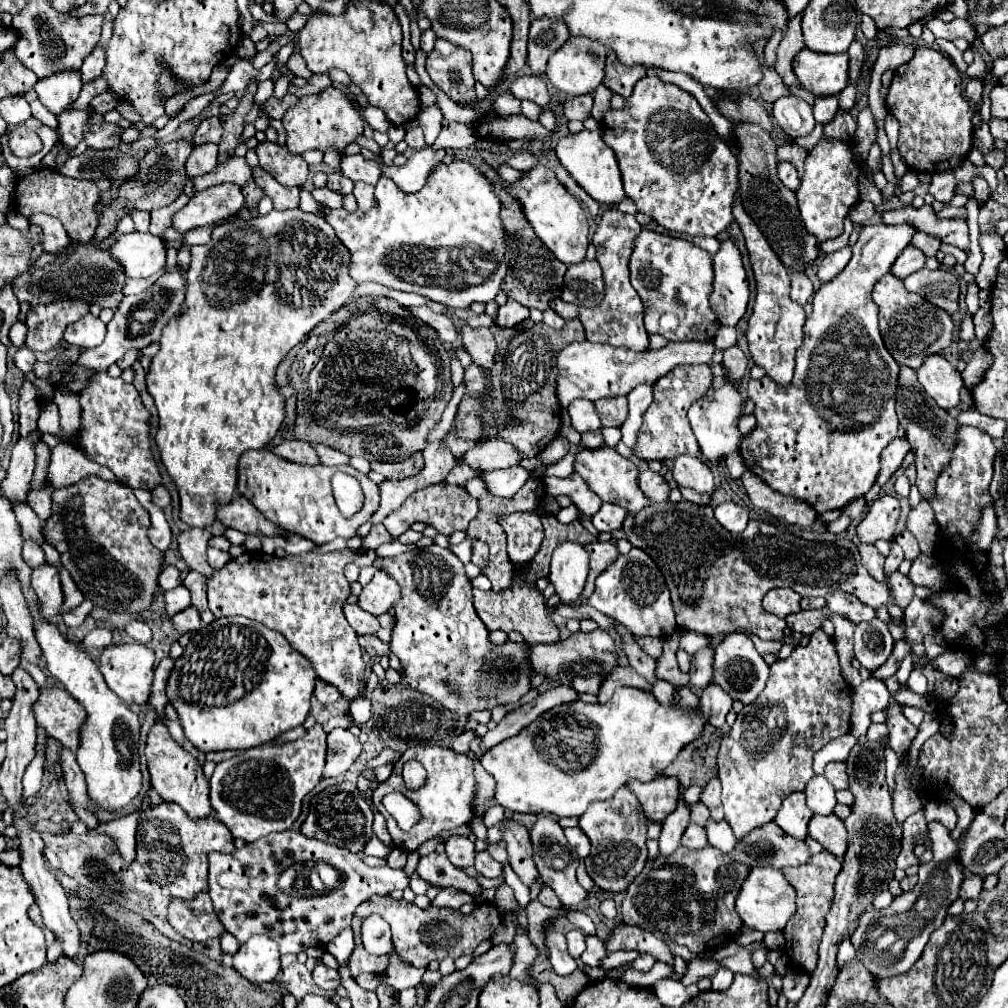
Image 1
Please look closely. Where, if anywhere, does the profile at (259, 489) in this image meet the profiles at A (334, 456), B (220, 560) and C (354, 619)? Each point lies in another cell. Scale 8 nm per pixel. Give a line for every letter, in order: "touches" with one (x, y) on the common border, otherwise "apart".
A: touches (333, 465)
B: apart
C: apart

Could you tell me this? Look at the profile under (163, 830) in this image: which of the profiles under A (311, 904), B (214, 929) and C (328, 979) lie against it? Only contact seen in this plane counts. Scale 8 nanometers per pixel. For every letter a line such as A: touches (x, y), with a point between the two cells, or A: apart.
A: touches (208, 863)
B: touches (189, 898)
C: apart

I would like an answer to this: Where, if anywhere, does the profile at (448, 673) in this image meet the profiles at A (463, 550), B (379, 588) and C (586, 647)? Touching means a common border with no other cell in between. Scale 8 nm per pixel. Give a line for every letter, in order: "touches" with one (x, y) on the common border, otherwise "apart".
A: touches (455, 555)
B: touches (396, 582)
C: touches (530, 662)

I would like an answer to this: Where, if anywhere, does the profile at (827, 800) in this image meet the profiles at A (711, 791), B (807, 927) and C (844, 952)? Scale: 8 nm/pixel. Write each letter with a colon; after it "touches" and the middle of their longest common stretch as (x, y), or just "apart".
A: apart
B: apart
C: apart

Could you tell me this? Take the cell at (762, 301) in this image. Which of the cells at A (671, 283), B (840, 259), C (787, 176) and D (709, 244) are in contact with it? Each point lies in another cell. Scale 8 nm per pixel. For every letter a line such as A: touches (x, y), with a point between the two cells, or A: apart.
A: apart
B: apart
C: apart
D: apart

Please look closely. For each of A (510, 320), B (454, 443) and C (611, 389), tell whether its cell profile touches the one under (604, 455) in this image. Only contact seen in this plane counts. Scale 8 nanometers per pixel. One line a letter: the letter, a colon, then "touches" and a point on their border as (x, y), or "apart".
A: apart
B: apart
C: apart

